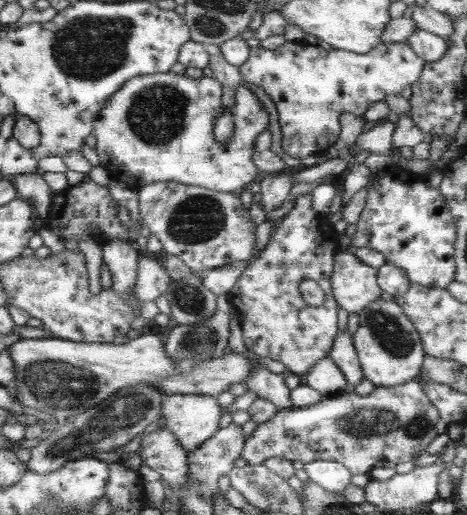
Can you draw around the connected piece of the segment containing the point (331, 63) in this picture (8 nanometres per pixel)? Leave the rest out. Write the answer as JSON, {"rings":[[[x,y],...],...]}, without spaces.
{"rings":[[[288,41],[275,51],[261,46],[253,48],[251,57],[241,69],[245,77],[243,86],[251,87],[255,84],[265,89],[273,99],[279,111],[283,148],[289,155],[301,160],[327,152],[341,139],[343,113],[356,113],[365,118],[373,103],[383,101],[391,94],[401,95],[405,87],[417,83],[421,79],[426,62],[406,42],[384,42],[371,53],[361,54],[337,48],[329,51],[307,42]]]}

